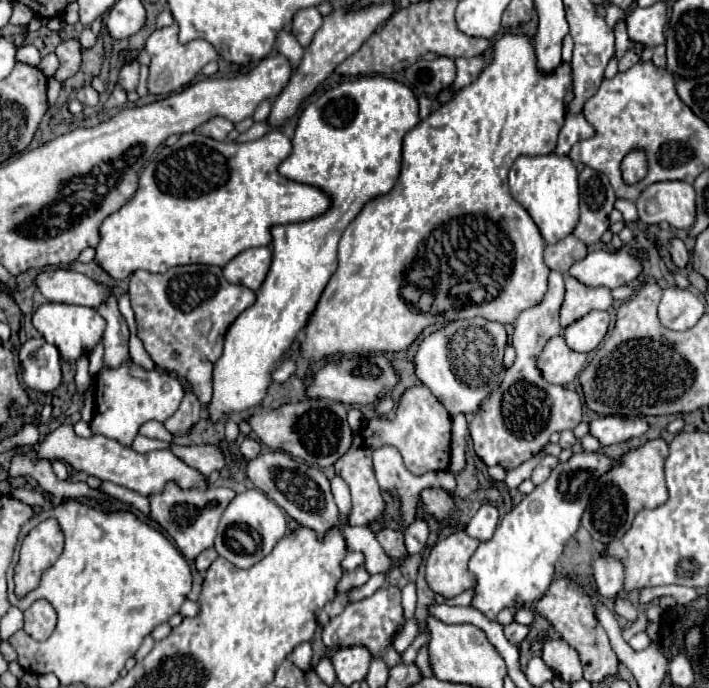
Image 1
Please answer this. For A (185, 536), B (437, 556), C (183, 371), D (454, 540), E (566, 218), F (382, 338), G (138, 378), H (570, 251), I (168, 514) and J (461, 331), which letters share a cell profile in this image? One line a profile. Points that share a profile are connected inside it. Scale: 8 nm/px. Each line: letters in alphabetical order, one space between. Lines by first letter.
A I
B D
C
E
F
G
H
J

